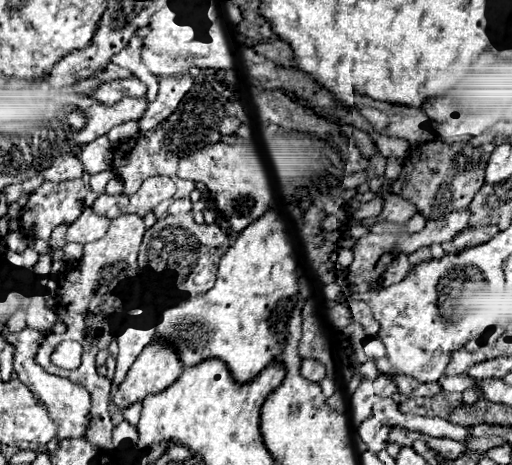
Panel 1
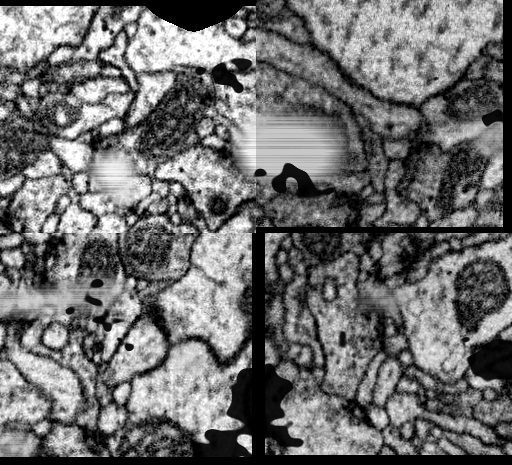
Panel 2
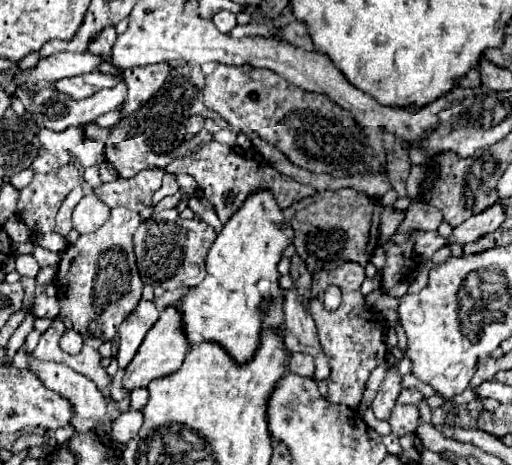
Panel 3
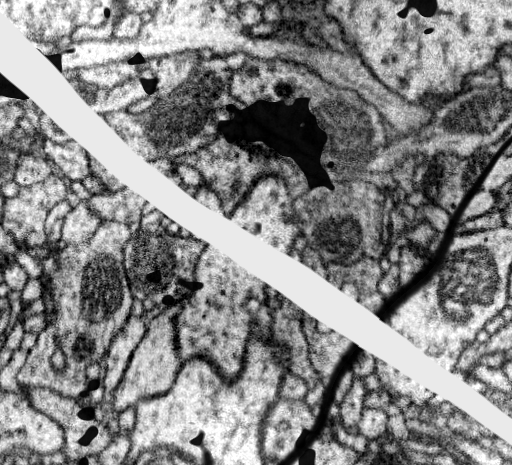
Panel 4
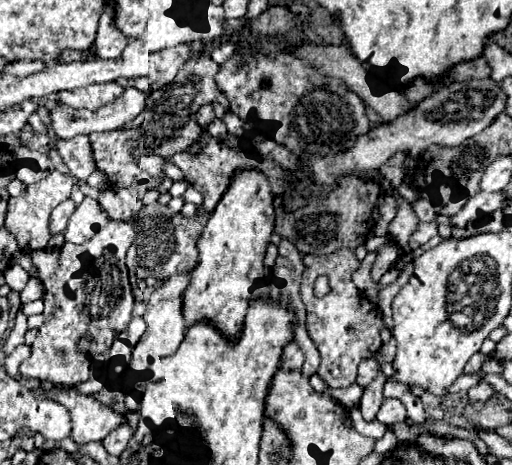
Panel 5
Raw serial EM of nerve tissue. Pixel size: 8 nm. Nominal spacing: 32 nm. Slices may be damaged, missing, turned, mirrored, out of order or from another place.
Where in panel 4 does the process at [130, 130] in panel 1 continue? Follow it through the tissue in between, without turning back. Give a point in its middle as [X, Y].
[145, 105]

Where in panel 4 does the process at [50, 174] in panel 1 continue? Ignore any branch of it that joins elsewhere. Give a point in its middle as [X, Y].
[33, 169]

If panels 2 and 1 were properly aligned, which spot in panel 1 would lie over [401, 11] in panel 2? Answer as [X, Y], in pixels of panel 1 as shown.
[399, 9]

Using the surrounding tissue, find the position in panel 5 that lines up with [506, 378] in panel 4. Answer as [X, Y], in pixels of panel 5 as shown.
[509, 383]

